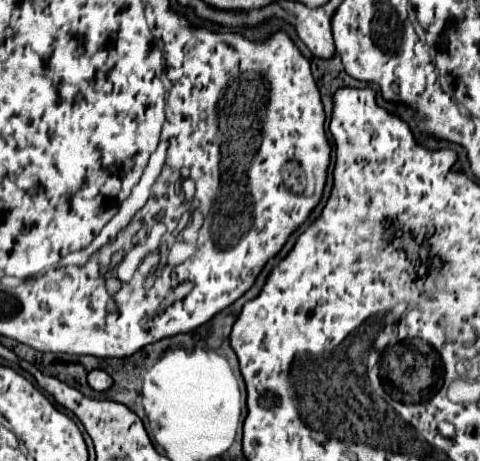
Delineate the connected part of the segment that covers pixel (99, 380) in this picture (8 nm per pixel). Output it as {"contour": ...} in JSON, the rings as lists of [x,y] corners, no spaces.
{"contour":[[[91,370],[91,372],[87,374],[87,382],[89,382],[89,386],[91,386],[93,390],[97,390],[97,392],[103,392],[103,390],[107,390],[107,388],[113,384],[111,376],[109,376],[107,372],[103,372],[103,370]]]}

